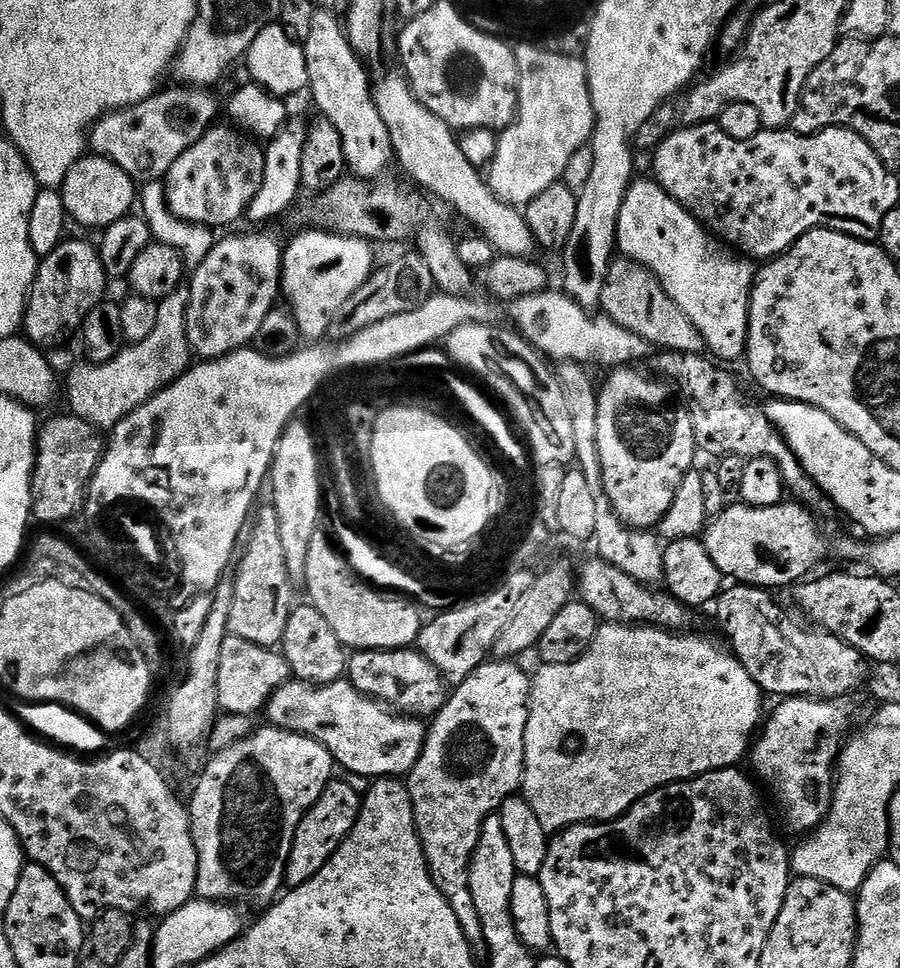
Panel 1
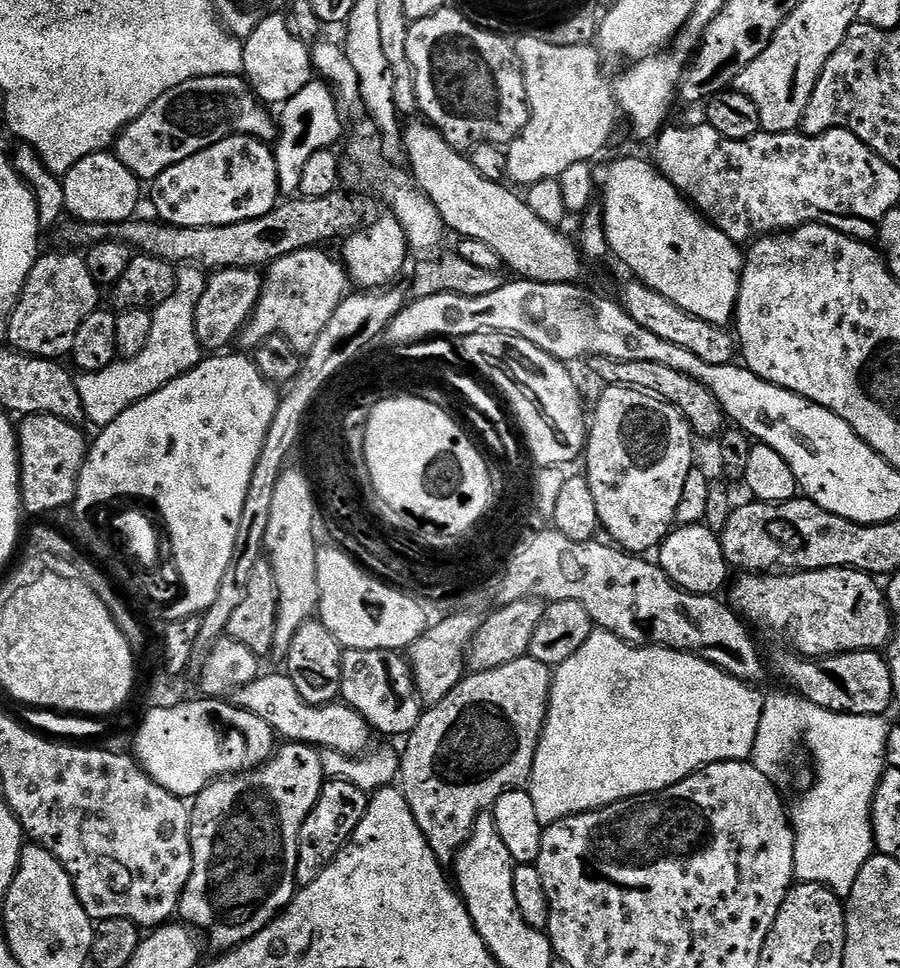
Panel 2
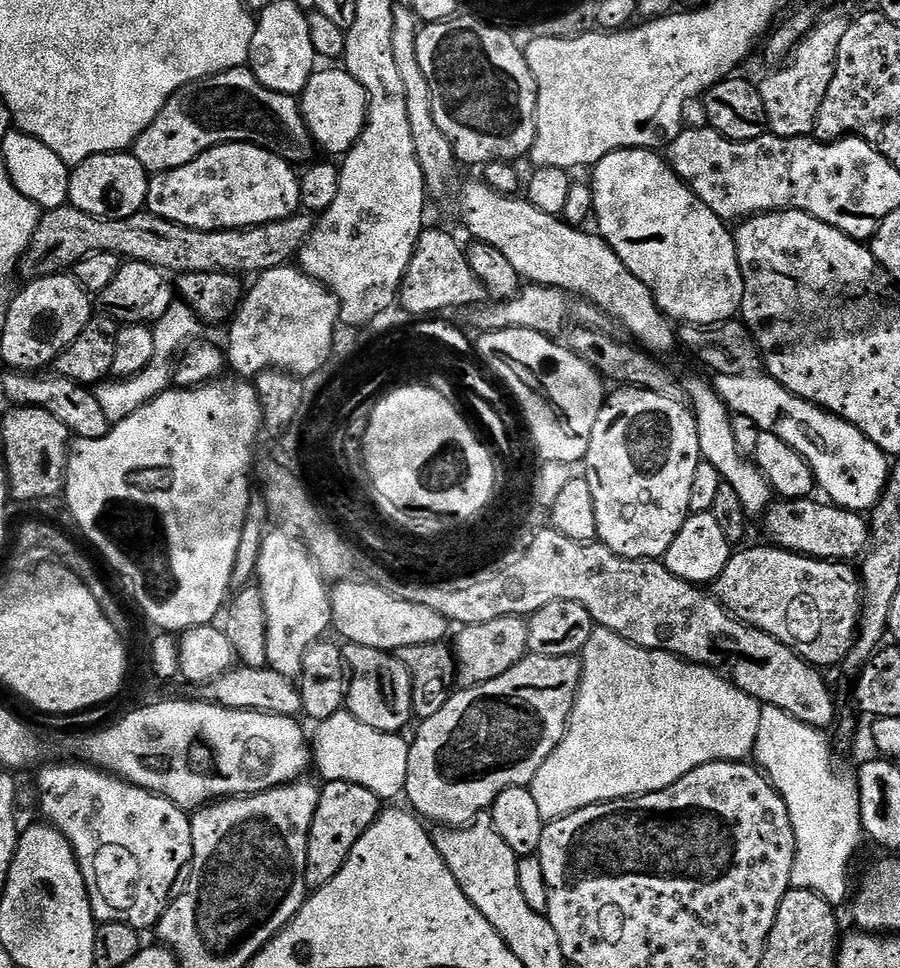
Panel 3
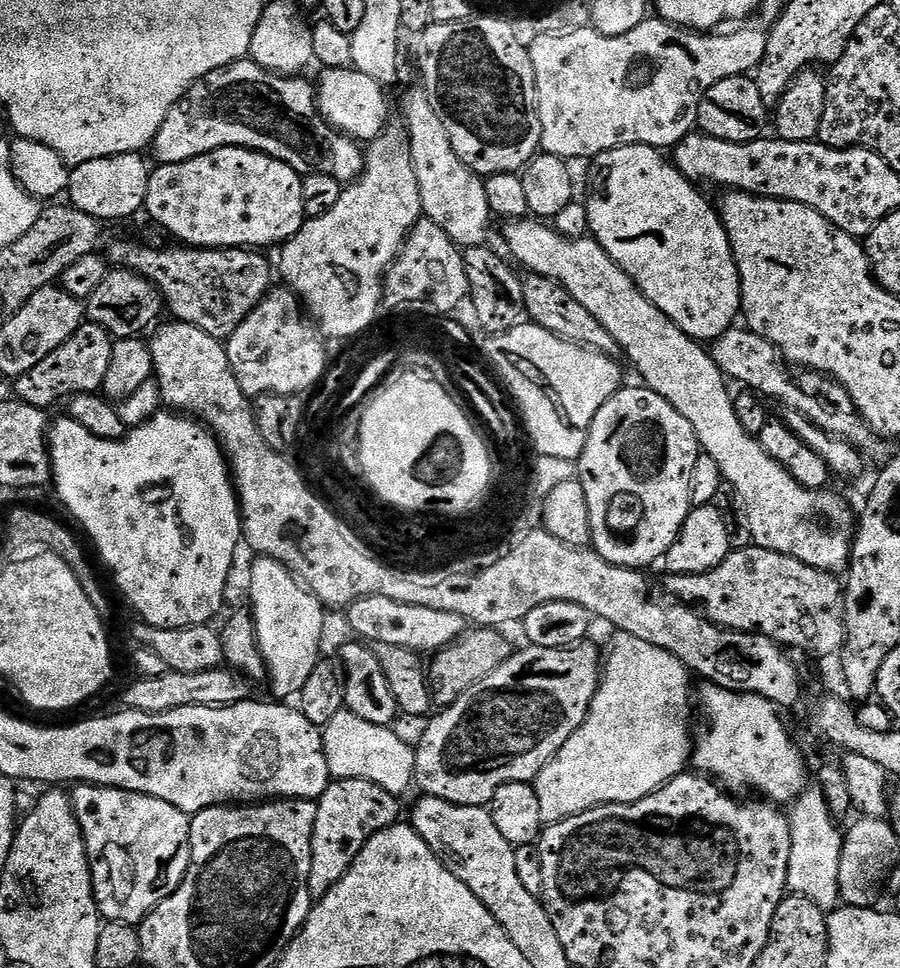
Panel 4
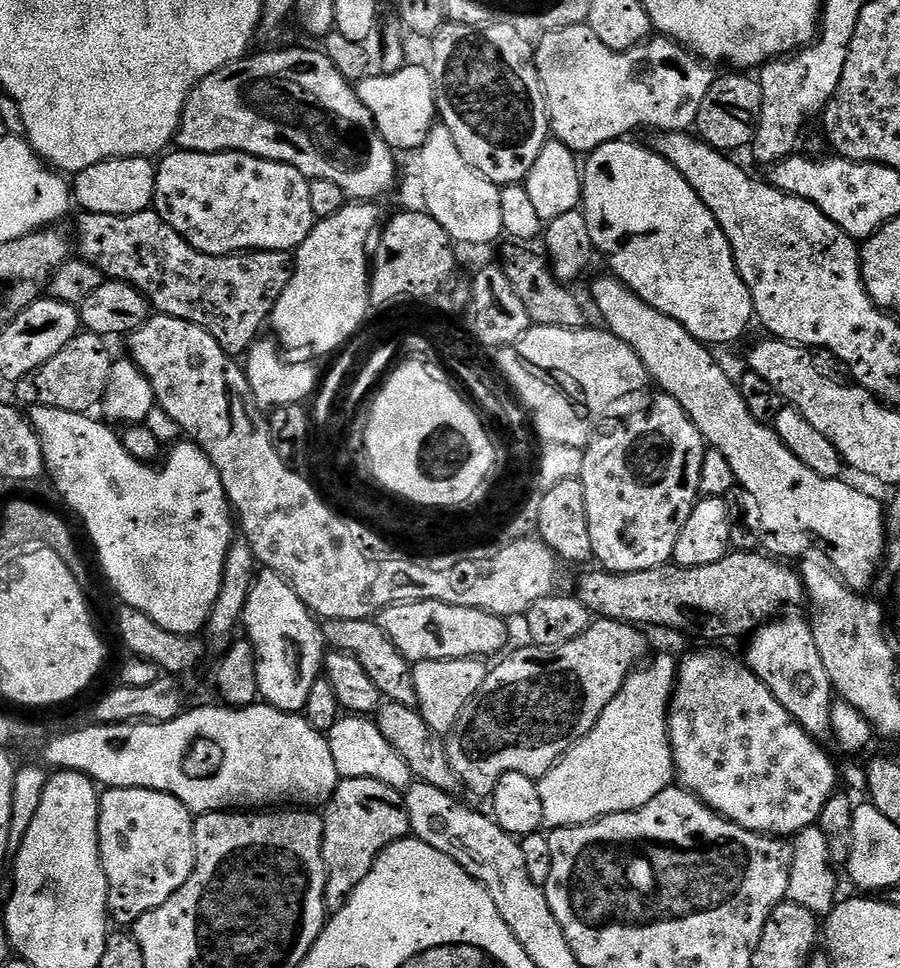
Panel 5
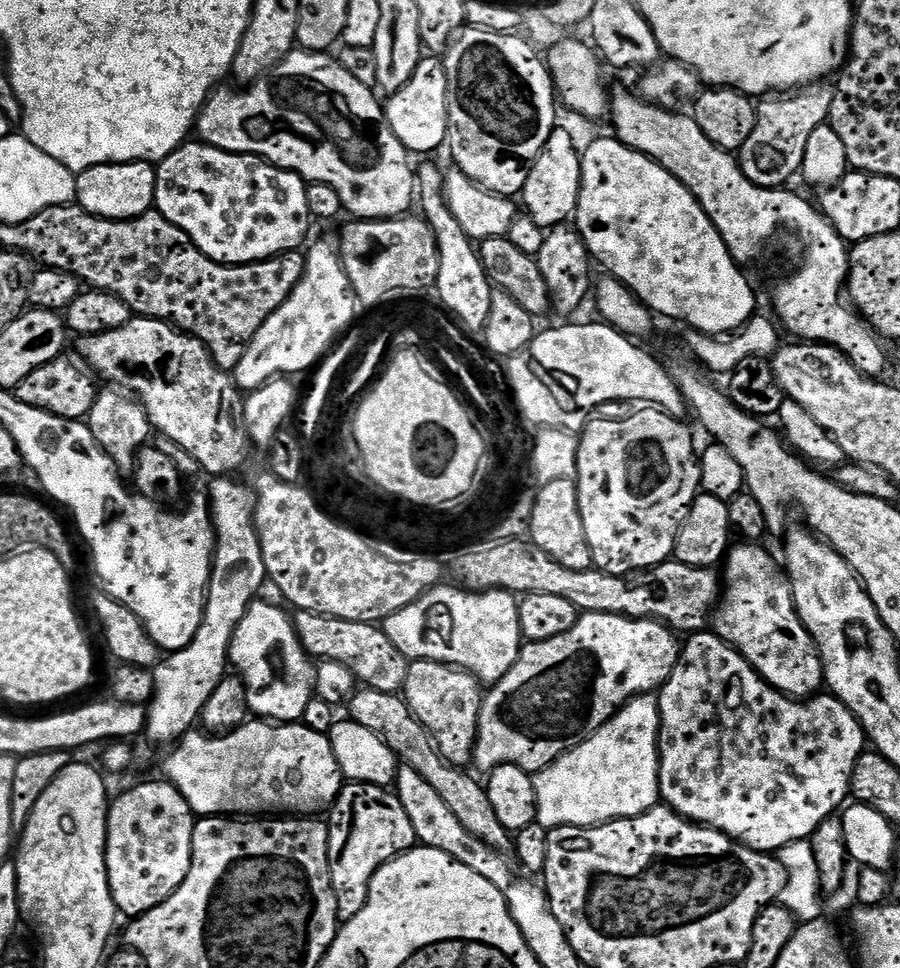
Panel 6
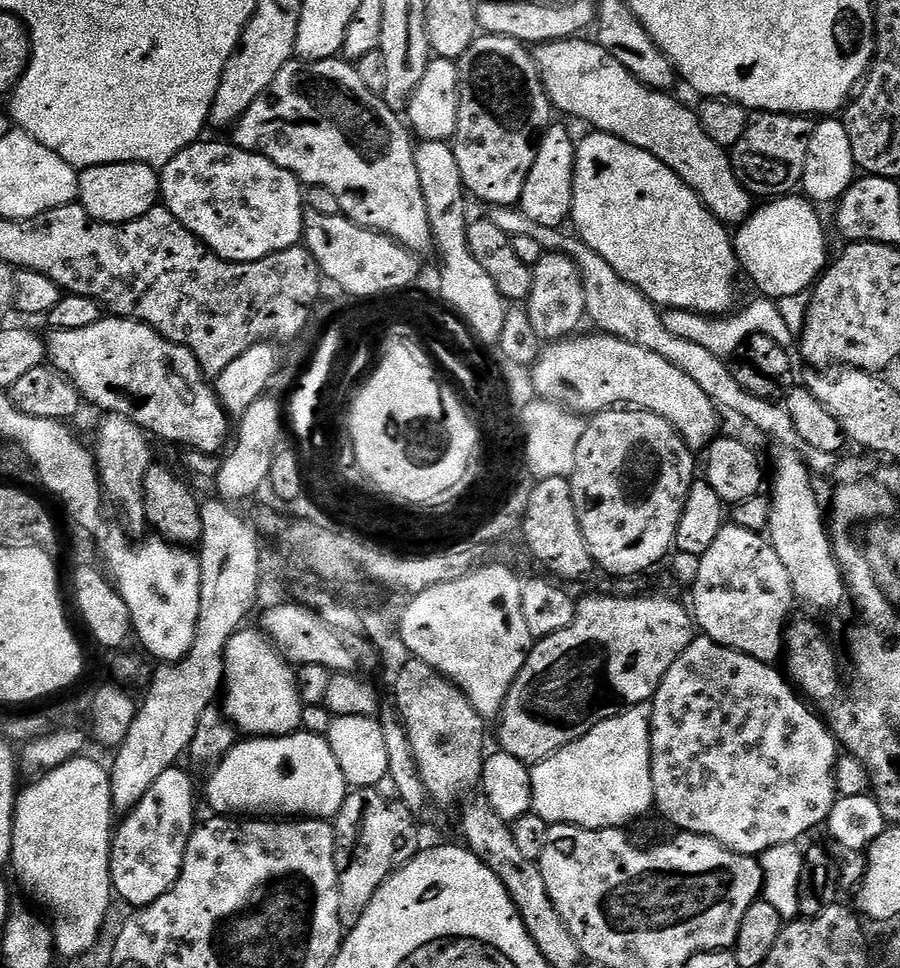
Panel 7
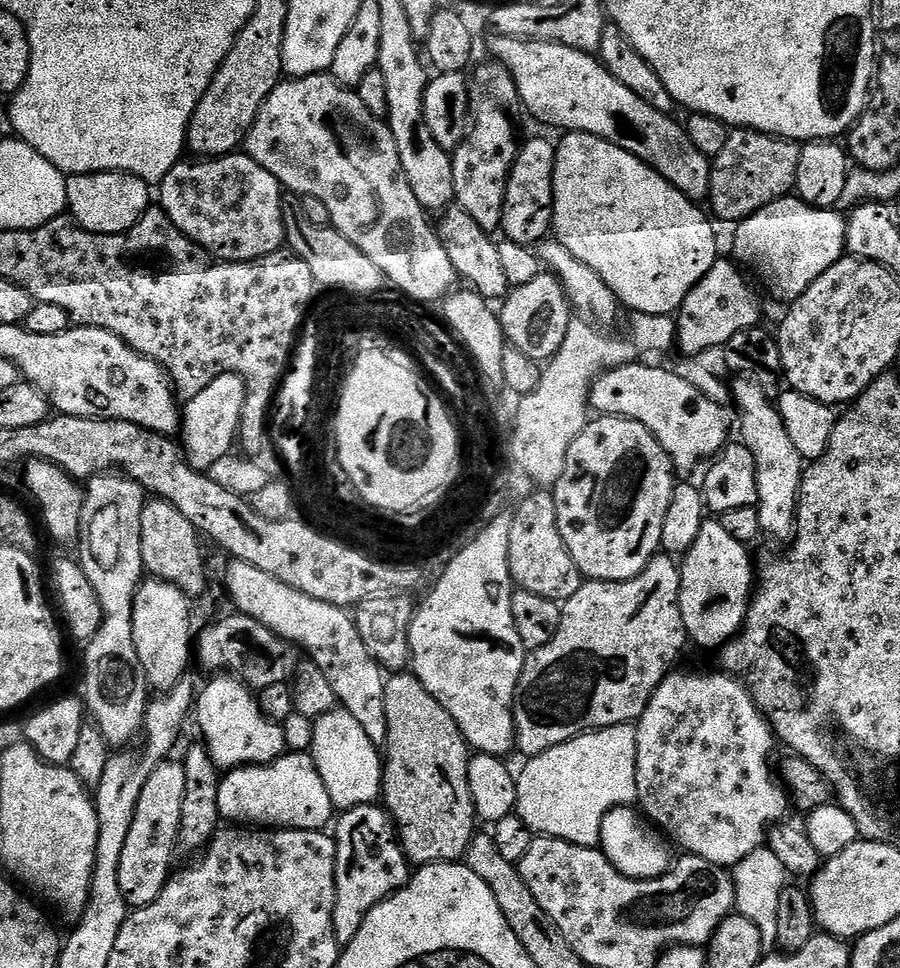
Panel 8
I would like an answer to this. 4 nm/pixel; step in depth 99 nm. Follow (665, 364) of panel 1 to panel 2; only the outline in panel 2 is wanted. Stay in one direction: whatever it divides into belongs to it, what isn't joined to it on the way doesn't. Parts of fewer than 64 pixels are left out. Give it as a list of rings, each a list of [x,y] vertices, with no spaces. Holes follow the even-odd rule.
[[[605,356],[591,357],[590,364],[593,374],[601,380],[601,385],[638,388],[642,392],[650,392],[653,396],[660,397],[661,400],[667,400],[688,419],[697,437],[716,438],[725,431],[724,407],[720,405],[718,398],[714,398],[714,394],[710,394],[710,390],[706,390],[706,386],[702,386],[702,382],[690,378],[690,374],[681,374],[671,366],[662,366],[662,362],[622,362]]]

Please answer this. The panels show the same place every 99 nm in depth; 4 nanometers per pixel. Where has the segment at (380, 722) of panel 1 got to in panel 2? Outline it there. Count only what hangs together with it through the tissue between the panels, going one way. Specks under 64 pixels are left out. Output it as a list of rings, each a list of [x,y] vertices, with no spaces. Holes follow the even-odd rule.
[[[283,671],[272,672],[269,676],[268,673],[261,674],[254,682],[233,692],[230,700],[236,707],[262,718],[277,737],[294,744],[311,744],[320,750],[334,748],[347,756],[359,756],[369,751],[373,743],[373,729],[364,721],[362,714],[343,702],[308,704]]]

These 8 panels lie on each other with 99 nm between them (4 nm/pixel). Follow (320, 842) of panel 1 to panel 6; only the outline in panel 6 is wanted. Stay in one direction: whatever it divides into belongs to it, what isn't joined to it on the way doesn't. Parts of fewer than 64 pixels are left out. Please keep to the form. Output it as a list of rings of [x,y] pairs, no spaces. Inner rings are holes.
[[[345,783],[327,813],[326,823],[328,826],[328,865],[330,866],[330,882],[336,899],[336,914],[341,921],[346,921],[354,918],[354,914],[358,914],[358,910],[366,906],[368,887],[373,874],[387,860],[392,860],[417,847],[418,841],[414,834],[414,826],[410,823],[410,817],[406,815],[406,810],[396,797],[395,791],[379,788],[377,784]]]

